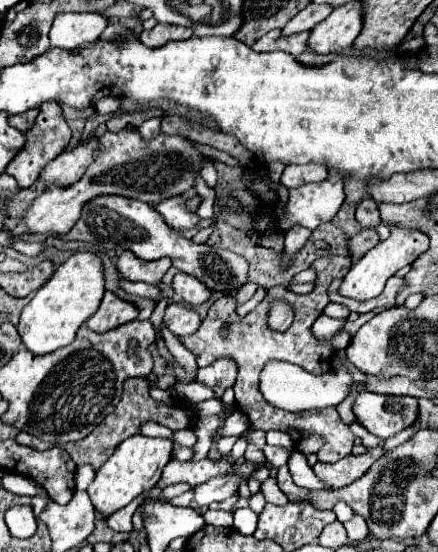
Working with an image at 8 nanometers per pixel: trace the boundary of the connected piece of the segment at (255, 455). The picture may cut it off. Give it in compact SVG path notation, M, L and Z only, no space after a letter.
M248 444L244 458L247 461L252 461L253 463L258 463L260 466L264 466L267 462L263 451L257 449L254 445Z

